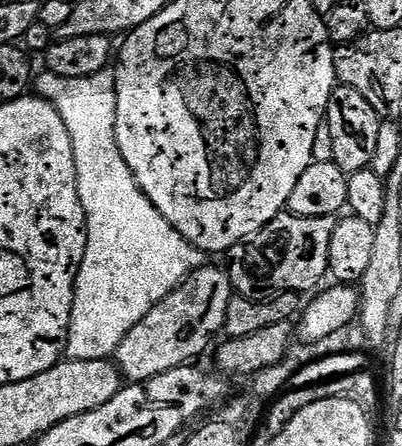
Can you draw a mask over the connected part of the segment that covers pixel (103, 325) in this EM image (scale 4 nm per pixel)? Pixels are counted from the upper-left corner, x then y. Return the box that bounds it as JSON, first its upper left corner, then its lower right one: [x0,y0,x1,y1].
[36,68,204,361]

